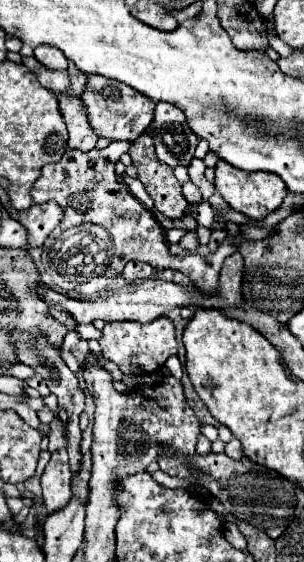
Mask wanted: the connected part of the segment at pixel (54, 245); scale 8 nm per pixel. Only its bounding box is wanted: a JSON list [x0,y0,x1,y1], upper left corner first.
[33,140,235,296]

